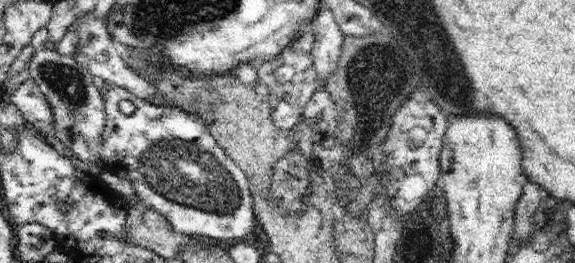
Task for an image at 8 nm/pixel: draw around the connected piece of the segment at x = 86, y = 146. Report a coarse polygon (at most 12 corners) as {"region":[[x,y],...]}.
{"region":[[32,36],[29,74],[53,111],[54,136],[103,168],[106,112],[86,66]]}

